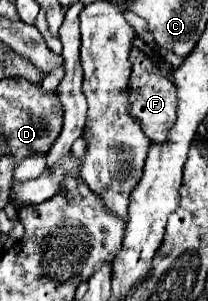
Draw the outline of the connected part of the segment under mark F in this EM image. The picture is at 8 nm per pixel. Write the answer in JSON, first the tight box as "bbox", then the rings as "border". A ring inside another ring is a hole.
{"bbox":[128,47,176,143],"border":[[[132,47],[132,77],[128,97],[132,103],[132,115],[140,121],[142,131],[154,143],[162,143],[168,137],[168,131],[176,119],[176,87],[170,79],[160,75],[160,69],[136,47]]]}

